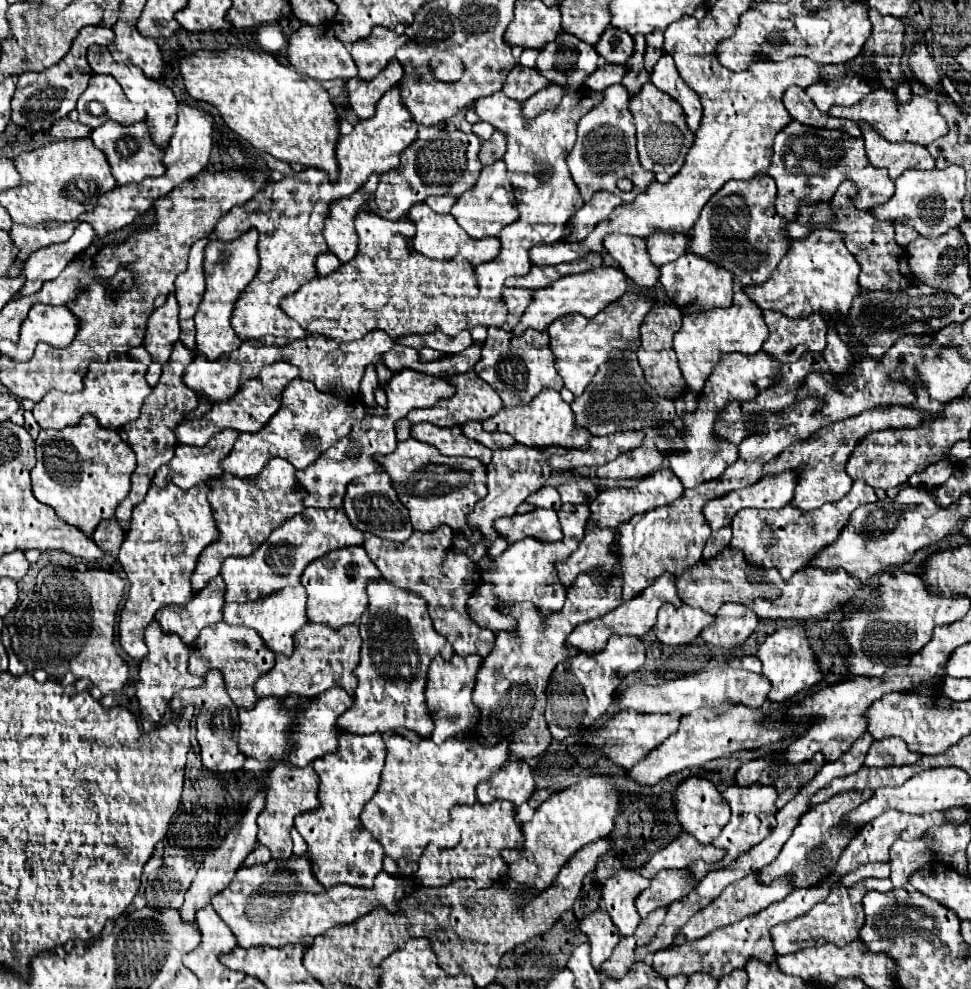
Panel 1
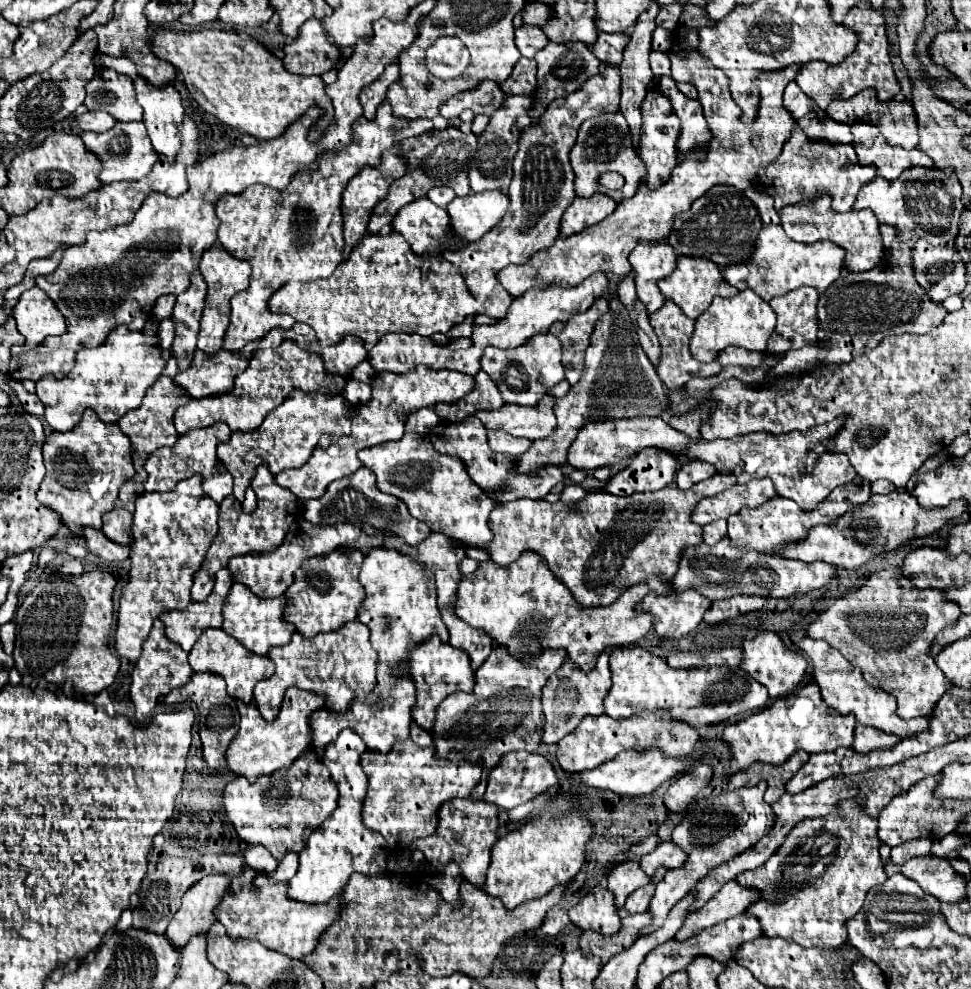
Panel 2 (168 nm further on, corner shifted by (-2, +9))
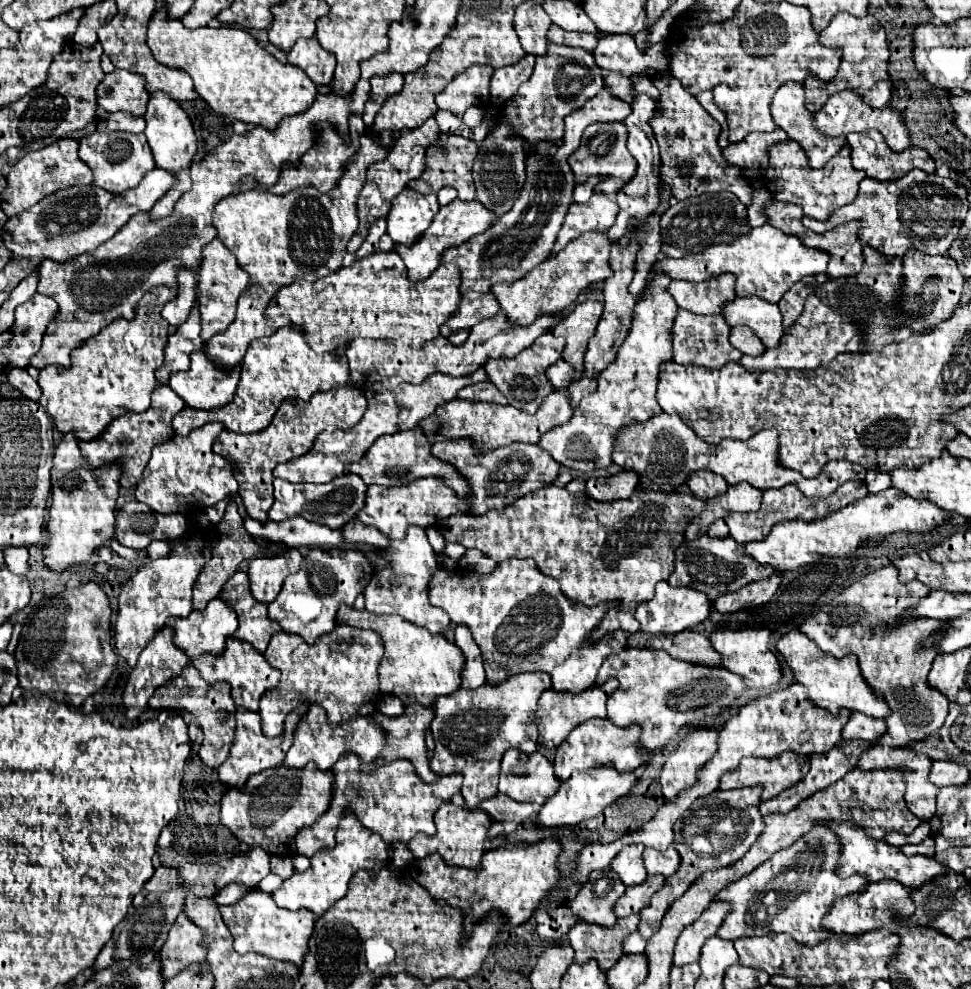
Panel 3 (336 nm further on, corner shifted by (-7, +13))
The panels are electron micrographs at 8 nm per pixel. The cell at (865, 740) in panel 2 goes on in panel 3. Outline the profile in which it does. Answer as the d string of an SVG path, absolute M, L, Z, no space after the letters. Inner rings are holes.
M851 713L847 725L841 729L843 739L861 739L861 741L875 741L885 733L885 721L865 717L861 713Z

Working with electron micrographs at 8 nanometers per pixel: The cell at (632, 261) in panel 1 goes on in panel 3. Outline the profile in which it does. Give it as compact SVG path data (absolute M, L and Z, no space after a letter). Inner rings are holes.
M659 273L653 277L645 299L635 305L633 327L619 349L617 359L599 375L597 391L581 399L571 421L551 429L541 437L539 445L567 469L585 473L607 469L613 463L611 453L617 431L629 427L633 421L647 421L663 411L655 399L657 373L665 361L673 359L671 327L677 317L677 303L673 301L671 293L667 293L669 283L671 279L667 275Z

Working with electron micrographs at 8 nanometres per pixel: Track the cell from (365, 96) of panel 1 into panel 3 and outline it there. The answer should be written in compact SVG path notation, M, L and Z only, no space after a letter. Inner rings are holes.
M399 73L371 77L371 93L369 93L369 101L363 111L363 121L367 127L373 125L373 119L379 113L379 109L383 107L385 99L391 95L397 95L401 89L403 89L403 75L399 75Z

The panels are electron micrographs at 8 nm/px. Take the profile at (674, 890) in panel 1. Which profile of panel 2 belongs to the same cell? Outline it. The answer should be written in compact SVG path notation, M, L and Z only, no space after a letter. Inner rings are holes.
M648 883L640 889L636 889L636 893L632 893L632 897L628 897L626 905L618 911L620 917L628 917L634 913L646 913L648 905L652 901L652 893L654 893L654 883Z

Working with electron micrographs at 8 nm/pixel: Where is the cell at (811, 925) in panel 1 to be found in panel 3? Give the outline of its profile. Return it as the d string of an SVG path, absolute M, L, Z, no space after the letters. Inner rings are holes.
M813 827L807 835L795 841L795 845L781 849L769 861L753 869L743 879L731 883L715 901L731 905L725 921L717 935L729 941L739 937L753 937L765 933L787 933L801 945L819 945L831 935L821 929L821 919L833 907L835 899L859 893L867 887L865 877L855 875L853 879L841 879L835 875L835 861L841 855L839 839L825 827Z

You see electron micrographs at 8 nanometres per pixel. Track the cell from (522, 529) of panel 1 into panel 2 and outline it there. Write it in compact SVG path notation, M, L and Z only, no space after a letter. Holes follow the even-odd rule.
M738 471L730 475L716 473L688 491L664 487L654 493L634 493L630 497L588 493L576 509L568 509L562 501L510 501L496 505L490 513L494 541L486 549L490 551L492 561L500 565L516 561L526 549L536 551L548 561L550 569L572 591L578 603L584 603L586 607L598 607L600 603L612 605L628 587L646 581L654 573L672 581L684 547L700 545L704 541L702 527L692 521L698 501L732 487L736 479Z

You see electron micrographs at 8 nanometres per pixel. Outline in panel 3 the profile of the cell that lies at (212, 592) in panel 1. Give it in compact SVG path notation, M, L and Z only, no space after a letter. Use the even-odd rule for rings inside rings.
M217 597L209 601L205 611L193 611L189 617L169 617L165 625L169 625L175 631L175 637L173 637L175 645L187 653L189 661L193 661L203 653L219 657L225 651L225 641L237 631L237 615L225 601Z

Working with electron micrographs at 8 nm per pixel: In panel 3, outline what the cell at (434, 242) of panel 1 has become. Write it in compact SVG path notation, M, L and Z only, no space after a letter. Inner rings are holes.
M403 189L393 199L393 207L387 215L387 235L395 243L411 245L431 225L437 211L437 195L421 195L411 189Z

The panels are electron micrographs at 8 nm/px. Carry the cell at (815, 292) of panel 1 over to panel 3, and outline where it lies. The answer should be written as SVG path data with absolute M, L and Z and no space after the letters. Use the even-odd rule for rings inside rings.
M769 223L751 229L749 235L741 235L731 243L719 243L707 247L703 253L685 255L681 259L669 259L663 253L657 255L651 273L647 277L647 285L651 283L655 273L665 273L671 279L685 279L685 281L705 281L711 277L719 277L723 273L735 275L735 293L739 297L757 295L769 303L779 303L783 293L807 275L817 275L827 269L829 255L819 249L809 249L801 245L801 241L793 235L785 235L779 229L773 229Z

